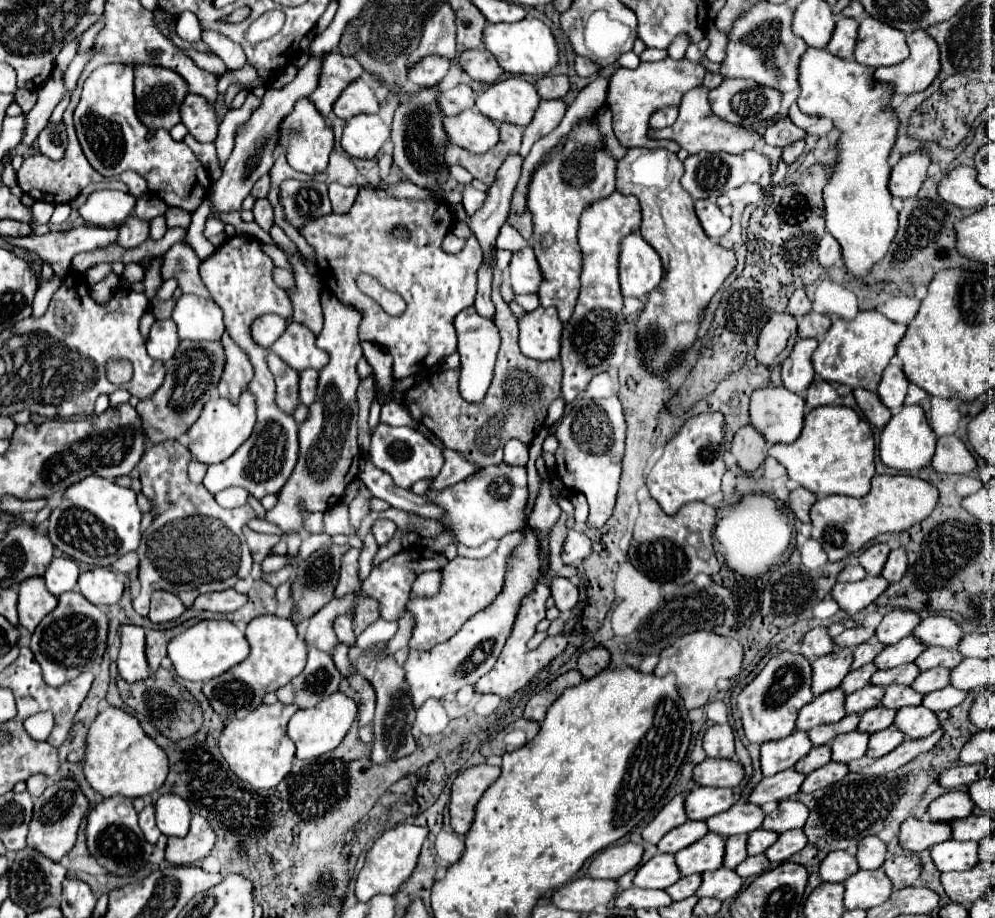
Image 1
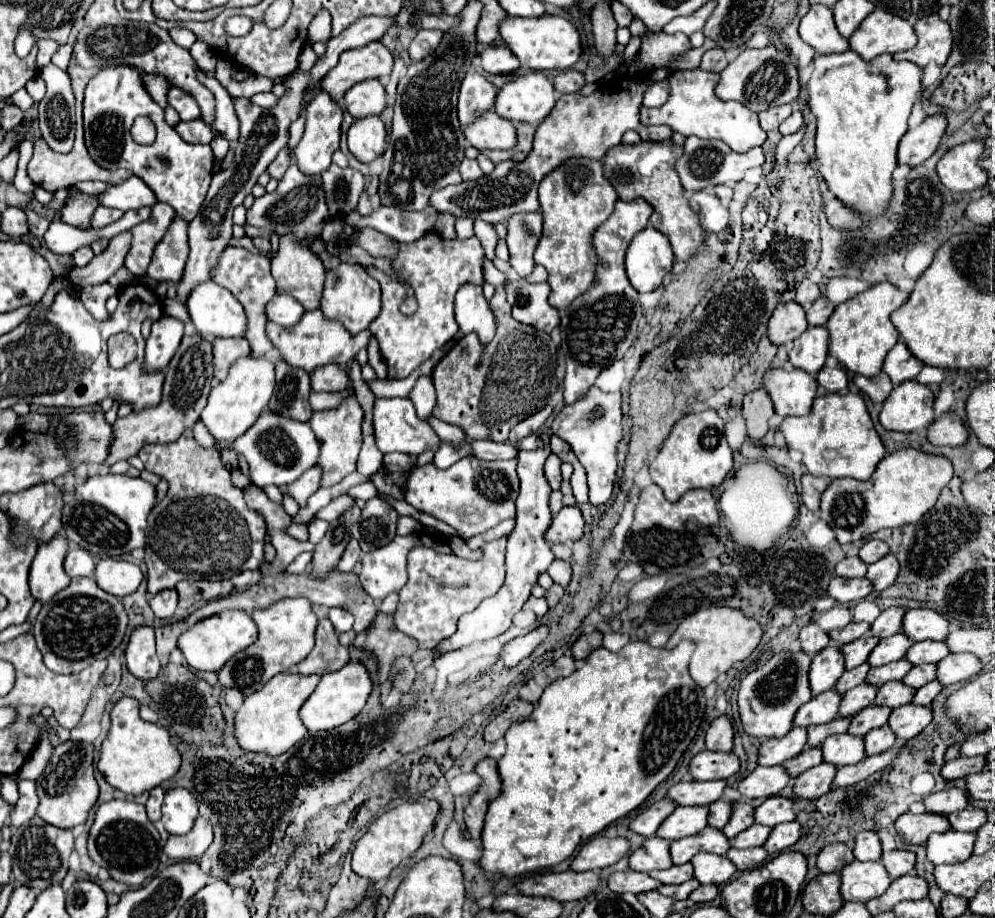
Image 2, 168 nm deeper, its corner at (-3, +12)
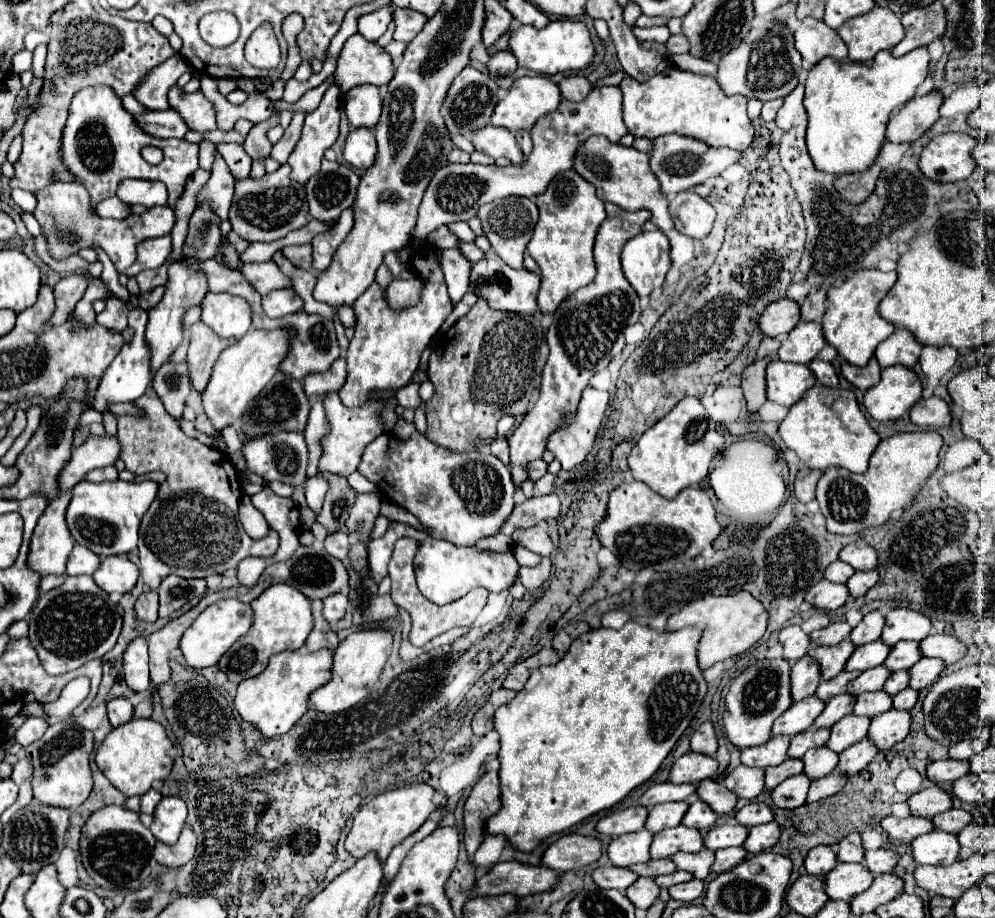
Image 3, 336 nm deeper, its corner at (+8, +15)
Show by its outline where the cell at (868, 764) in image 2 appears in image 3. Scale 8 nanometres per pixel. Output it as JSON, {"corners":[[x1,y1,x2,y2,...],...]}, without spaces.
{"corners":[[831,772,829,776,825,778,819,778,819,780,813,780,811,786,809,786,809,794,807,794,807,804,811,802,817,802,825,796,831,796,831,794,837,794,841,788,843,788,845,780,843,776,835,776,835,772]]}

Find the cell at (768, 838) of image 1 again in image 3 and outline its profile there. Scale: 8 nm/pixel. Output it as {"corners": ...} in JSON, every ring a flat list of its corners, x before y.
{"corners":[[723,824,711,828,705,838,703,846,709,850,719,850,719,848,729,848,729,846,741,846,749,834,749,828,739,826,739,824]]}

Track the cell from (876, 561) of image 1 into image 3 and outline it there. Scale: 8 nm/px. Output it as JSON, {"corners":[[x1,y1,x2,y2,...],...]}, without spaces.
{"corners":[[855,542,855,544,847,544,841,550,839,560,847,562,855,570,869,572,869,570,875,570,875,566,877,566,877,552,875,552,875,548,863,544,863,542]]}

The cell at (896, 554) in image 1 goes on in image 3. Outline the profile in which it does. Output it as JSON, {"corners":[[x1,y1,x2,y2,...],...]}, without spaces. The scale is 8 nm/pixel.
{"corners":[[855,572,851,576,851,580,847,582,847,588,849,588,849,594,853,598,861,598,867,594,869,588,873,588,879,580,879,574,877,572]]}

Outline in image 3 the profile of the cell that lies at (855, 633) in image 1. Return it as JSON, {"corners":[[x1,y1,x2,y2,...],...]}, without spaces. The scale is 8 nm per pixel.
{"corners":[[831,622,827,628,815,630,809,634,811,642,819,646,835,646,851,634,851,626,847,622]]}

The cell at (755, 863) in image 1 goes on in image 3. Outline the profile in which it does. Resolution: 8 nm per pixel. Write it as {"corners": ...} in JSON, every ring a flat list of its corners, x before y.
{"corners":[[741,846,739,848,723,848,723,850,715,852,715,862,711,866,711,872,715,872,715,874,727,872,733,866,737,866,745,856,747,856,747,852]]}

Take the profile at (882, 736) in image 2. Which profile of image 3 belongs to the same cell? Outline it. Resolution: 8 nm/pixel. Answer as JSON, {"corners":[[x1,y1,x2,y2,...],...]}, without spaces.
{"corners":[[863,740,863,742,847,748,847,752,839,754,837,770,847,778,855,776,867,768,867,764,873,760,875,754,877,754,875,748,871,748,871,744,867,744,867,740]]}

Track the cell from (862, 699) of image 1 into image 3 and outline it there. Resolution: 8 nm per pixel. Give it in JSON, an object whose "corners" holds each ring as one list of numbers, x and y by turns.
{"corners":[[839,694,835,698,831,698,825,706,825,712,815,720,817,728,831,728,835,722,839,722,843,716,853,712,853,704,855,704,855,696,847,696,847,694]]}

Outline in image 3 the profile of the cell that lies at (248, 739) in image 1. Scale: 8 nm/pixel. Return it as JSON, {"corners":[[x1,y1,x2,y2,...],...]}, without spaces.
{"corners":[[323,648,317,652,285,650,271,656,269,666,249,680,243,680,237,688,235,708,243,720,253,724,265,738,281,736,293,728,293,724,309,710,309,696,327,680,331,680,333,650]]}

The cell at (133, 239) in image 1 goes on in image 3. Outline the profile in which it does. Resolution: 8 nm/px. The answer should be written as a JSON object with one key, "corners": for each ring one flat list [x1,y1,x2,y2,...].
{"corners":[[69,274,69,276,61,278,53,288,55,312,47,320,47,324,51,324,51,326,65,324,67,318,73,314,75,304,83,298,85,290,87,290,87,276,85,274]]}

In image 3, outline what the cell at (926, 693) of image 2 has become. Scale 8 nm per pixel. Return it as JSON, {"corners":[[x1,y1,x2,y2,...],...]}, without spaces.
{"corners":[[905,688,903,692,899,692,895,698,893,698,893,708,895,710,911,710,917,702,917,692,913,688]]}

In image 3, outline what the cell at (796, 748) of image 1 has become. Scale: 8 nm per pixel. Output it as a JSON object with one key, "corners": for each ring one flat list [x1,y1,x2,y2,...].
{"corners":[[773,736,767,744,763,744,763,748,741,750,741,764,757,768,779,766,787,758,789,740,791,740,789,736]]}

